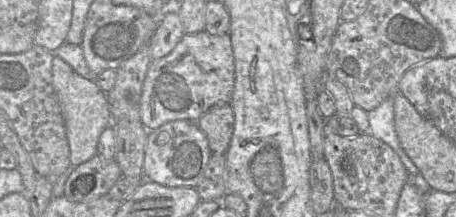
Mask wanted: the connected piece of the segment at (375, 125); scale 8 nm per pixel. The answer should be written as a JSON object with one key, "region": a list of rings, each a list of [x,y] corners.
{"region":[[[387,98],[377,108],[369,111],[367,115],[369,133],[396,152],[410,175],[418,174],[418,168],[401,147],[395,130],[393,98]]]}

